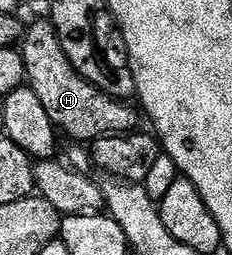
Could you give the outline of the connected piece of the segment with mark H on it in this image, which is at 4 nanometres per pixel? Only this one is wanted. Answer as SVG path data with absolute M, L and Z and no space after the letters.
M43 19L26 26L21 40L21 52L27 64L26 84L41 98L41 104L49 119L53 119L56 129L66 136L68 133L72 142L90 143L99 137L108 137L114 133L134 133L140 128L140 114L135 114L130 104L105 95L105 91L93 87L93 83L84 79L73 67L73 63L69 63L65 47L61 47L61 39L50 20Z

